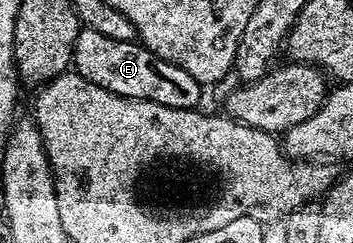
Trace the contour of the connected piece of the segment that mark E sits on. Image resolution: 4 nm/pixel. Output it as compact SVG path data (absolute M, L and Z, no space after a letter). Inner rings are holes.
M81 28L78 39L74 43L72 65L75 72L90 79L90 83L98 83L98 87L106 87L106 91L114 91L114 95L122 95L130 99L146 99L175 109L196 109L202 101L202 86L194 79L194 75L182 71L182 67L174 63L166 63L166 59L158 59L158 55L154 55L146 46L136 41L110 39L93 29Z

